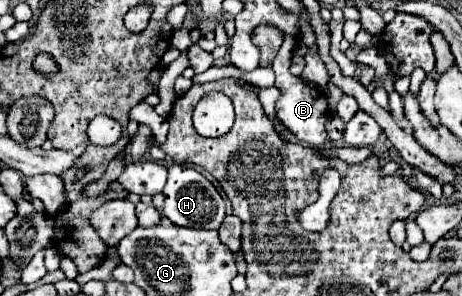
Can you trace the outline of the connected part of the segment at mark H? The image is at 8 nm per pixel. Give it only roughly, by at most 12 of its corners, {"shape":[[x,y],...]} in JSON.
{"shape":[[169,166],[162,215],[215,230],[225,218],[217,188],[195,168]]}

